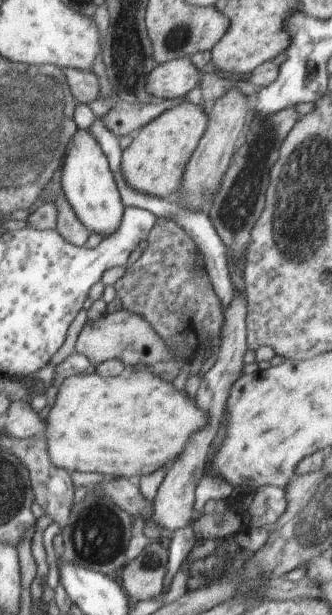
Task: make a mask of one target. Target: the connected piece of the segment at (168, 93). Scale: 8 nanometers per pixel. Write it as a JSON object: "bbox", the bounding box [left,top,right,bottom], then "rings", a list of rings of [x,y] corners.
{"bbox":[146,57,205,101],"rings":[[[185,57],[158,64],[151,71],[146,88],[151,96],[171,101],[183,98],[197,86],[199,80],[205,81],[199,74],[199,68],[190,57]]]}

